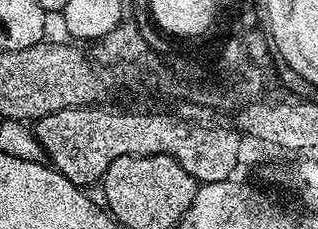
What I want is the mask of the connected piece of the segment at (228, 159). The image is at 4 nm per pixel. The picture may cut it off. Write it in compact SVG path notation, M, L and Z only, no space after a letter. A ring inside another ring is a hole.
M103 107L57 110L57 114L45 114L45 118L34 121L33 129L37 142L43 147L44 157L50 167L69 178L69 182L77 186L88 186L94 180L96 183L96 173L94 176L91 172L79 172L79 164L107 155L107 164L126 156L172 156L199 184L221 182L236 175L239 168L237 146L241 136L234 127L202 128L199 124L174 120L159 112L110 112Z

